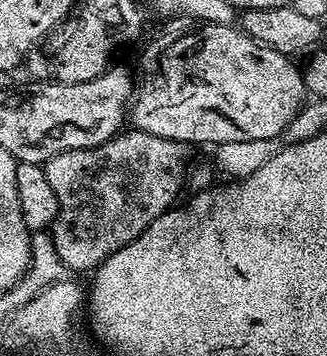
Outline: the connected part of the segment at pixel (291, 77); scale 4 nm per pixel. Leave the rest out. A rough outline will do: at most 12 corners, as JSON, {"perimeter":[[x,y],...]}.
{"perimeter":[[206,23],[149,47],[132,126],[176,143],[281,137],[292,58]]}

